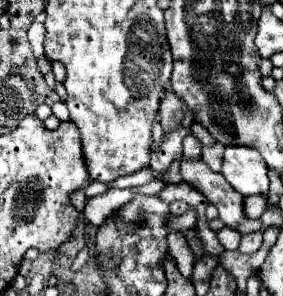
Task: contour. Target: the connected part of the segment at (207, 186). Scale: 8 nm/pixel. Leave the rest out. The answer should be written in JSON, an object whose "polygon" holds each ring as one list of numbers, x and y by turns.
{"polygon":[[202,160,198,162,184,162,180,166,180,174,184,182,196,186,216,208,218,208,218,218,232,230,238,228,242,220,246,220,244,214,244,196,236,194,228,182,224,182,222,174,212,172,208,166,204,166]]}

